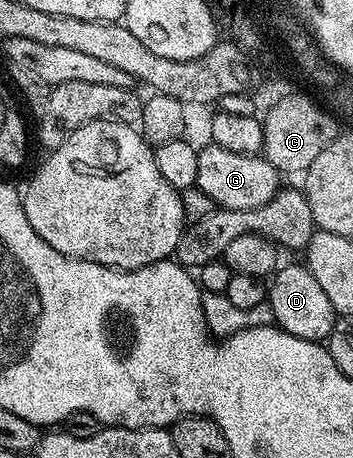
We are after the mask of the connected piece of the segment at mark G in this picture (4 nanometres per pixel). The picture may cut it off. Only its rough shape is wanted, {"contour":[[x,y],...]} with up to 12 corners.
{"contour":[[214,144],[197,156],[195,185],[224,210],[264,206],[279,171]]}

